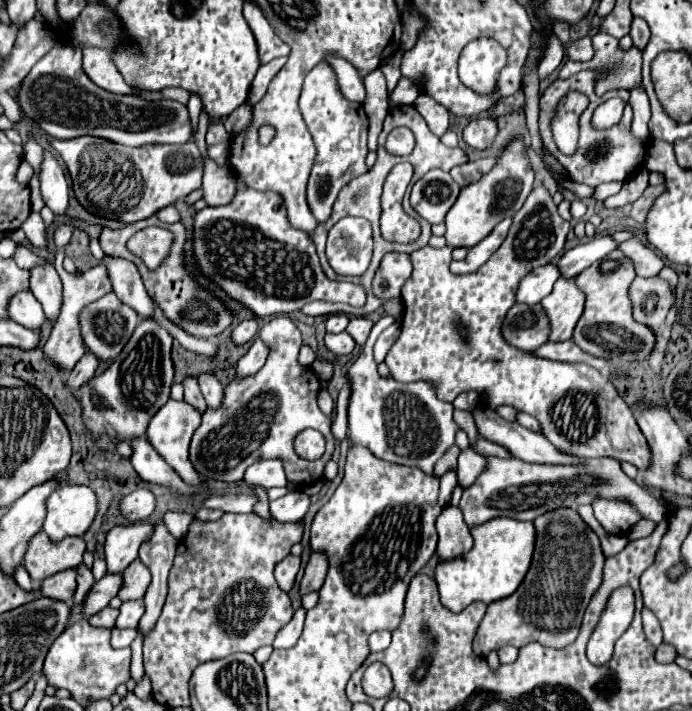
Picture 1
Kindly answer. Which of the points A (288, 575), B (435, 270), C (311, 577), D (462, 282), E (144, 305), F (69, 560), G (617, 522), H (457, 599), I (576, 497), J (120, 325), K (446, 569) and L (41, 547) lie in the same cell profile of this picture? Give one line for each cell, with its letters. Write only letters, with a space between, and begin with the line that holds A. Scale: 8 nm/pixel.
A
B D
C
E
F L
G
H K
I
J

